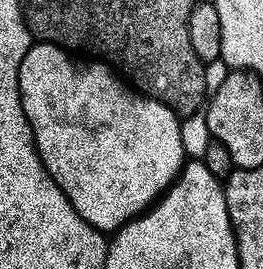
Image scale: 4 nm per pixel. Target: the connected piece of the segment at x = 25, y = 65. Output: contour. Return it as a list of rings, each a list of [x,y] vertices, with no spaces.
[[[32,42],[31,48],[21,61],[19,96],[21,105],[25,109],[25,117],[29,121],[31,132],[35,138],[35,148],[39,151],[39,159],[42,160],[47,174],[53,177],[53,181],[63,190],[65,197],[69,197],[73,209],[77,209],[77,213],[81,213],[81,217],[85,217],[85,221],[97,228],[98,231],[114,233],[125,226],[129,220],[136,219],[138,215],[143,214],[174,183],[179,175],[179,170],[183,168],[185,154],[182,147],[180,116],[167,108],[164,103],[159,103],[156,99],[148,99],[146,95],[132,89],[102,61],[88,61],[86,58],[76,57],[72,52],[52,43]]]

